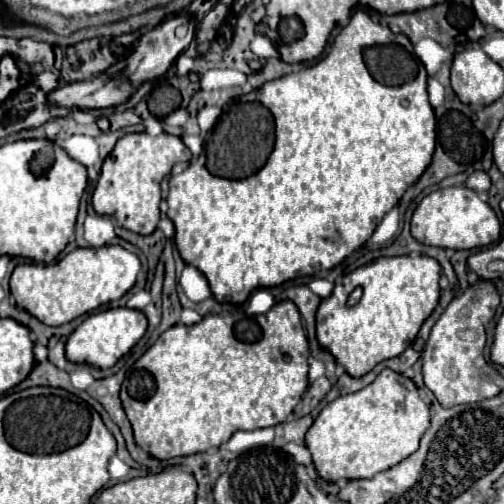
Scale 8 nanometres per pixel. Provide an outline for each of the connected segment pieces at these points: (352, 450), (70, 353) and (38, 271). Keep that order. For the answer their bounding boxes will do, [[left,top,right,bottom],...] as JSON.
[[305,369,429,481],[65,307,147,369],[11,245,139,327]]

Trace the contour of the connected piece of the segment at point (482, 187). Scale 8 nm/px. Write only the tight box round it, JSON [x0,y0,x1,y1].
[465,171,491,193]

